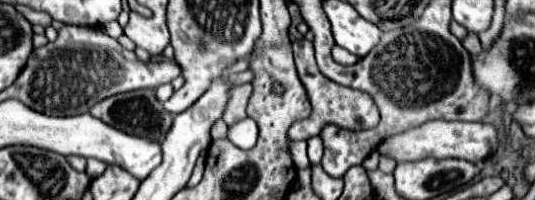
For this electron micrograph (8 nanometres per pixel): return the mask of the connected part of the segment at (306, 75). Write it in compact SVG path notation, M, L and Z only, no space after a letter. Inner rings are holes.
M301 38L293 42L293 54L295 54L295 68L299 74L301 84L307 90L309 102L311 102L311 114L305 120L297 120L291 124L287 138L291 140L309 140L313 136L319 134L319 130L327 124L327 122L335 122L337 126L343 126L347 130L365 130L365 128L373 128L379 122L379 110L373 102L373 98L367 92L361 90L347 88L347 86L339 86L335 82L331 82L329 78L325 78L315 64L315 56L313 56L313 42Z

